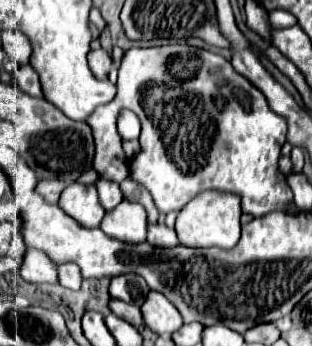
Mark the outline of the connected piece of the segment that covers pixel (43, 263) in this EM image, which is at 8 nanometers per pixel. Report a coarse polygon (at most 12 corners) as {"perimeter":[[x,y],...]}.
{"perimeter":[[39,249],[25,251],[19,273],[31,283],[57,283],[57,265]]}

